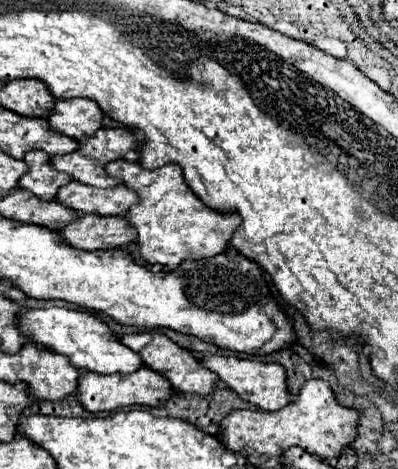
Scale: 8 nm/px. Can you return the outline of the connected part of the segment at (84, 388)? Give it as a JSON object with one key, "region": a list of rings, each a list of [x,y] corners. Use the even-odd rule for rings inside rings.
{"region":[[[141,366],[137,372],[131,374],[95,374],[95,372],[81,372],[79,378],[79,388],[77,396],[83,404],[85,410],[89,412],[111,412],[115,408],[123,406],[151,406],[151,408],[161,408],[167,404],[167,400],[175,394],[173,386],[167,384],[167,378],[163,378],[159,372],[149,370],[147,366]]]}

